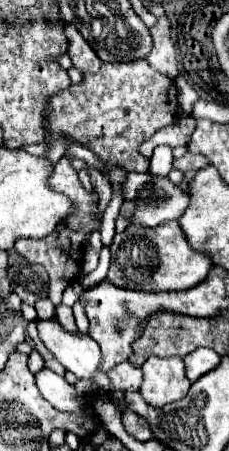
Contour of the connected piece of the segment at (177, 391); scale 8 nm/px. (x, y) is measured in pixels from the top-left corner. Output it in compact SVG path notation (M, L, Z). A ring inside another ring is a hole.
M149 357L143 367L141 395L151 407L163 407L187 395L191 383L185 377L183 359L179 357Z

